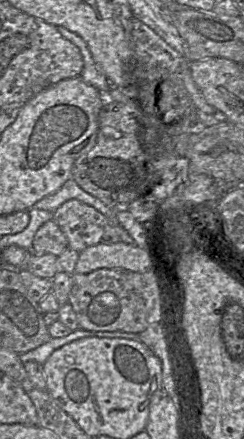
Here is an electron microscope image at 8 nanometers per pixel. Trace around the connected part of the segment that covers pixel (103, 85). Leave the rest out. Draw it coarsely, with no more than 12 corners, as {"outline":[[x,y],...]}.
{"outline":[[57,27],[63,38],[75,45],[83,57],[81,79],[99,92],[113,86],[97,68],[86,42],[64,27]]}

